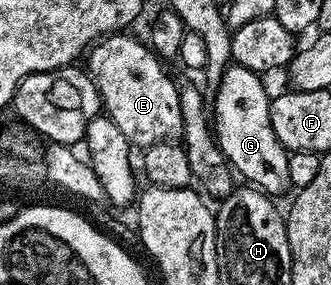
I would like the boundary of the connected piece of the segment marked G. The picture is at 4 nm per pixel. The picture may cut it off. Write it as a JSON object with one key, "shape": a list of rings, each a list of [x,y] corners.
{"shape":[[[230,65],[211,99],[211,123],[221,152],[234,172],[240,178],[242,175],[246,184],[264,191],[270,197],[278,197],[291,187],[287,173],[290,152],[285,150],[279,137],[275,137],[275,129],[271,129],[271,95],[265,92],[261,79],[262,76],[256,71]]]}

